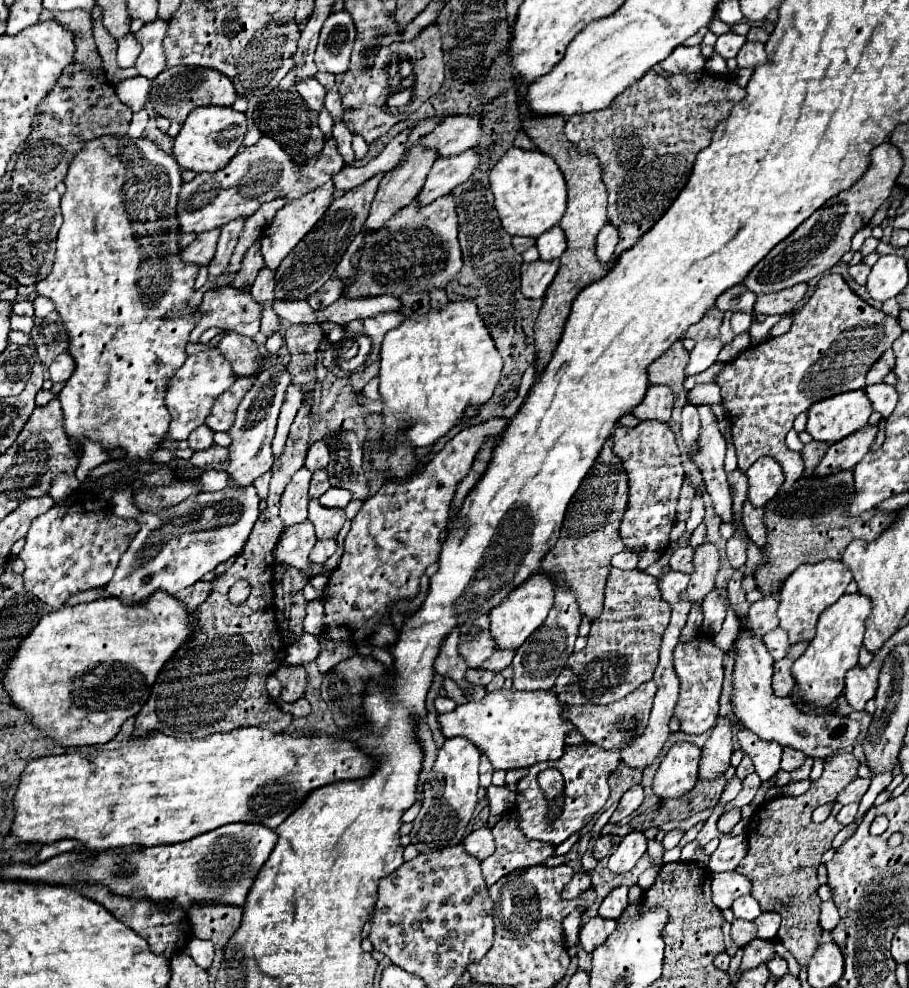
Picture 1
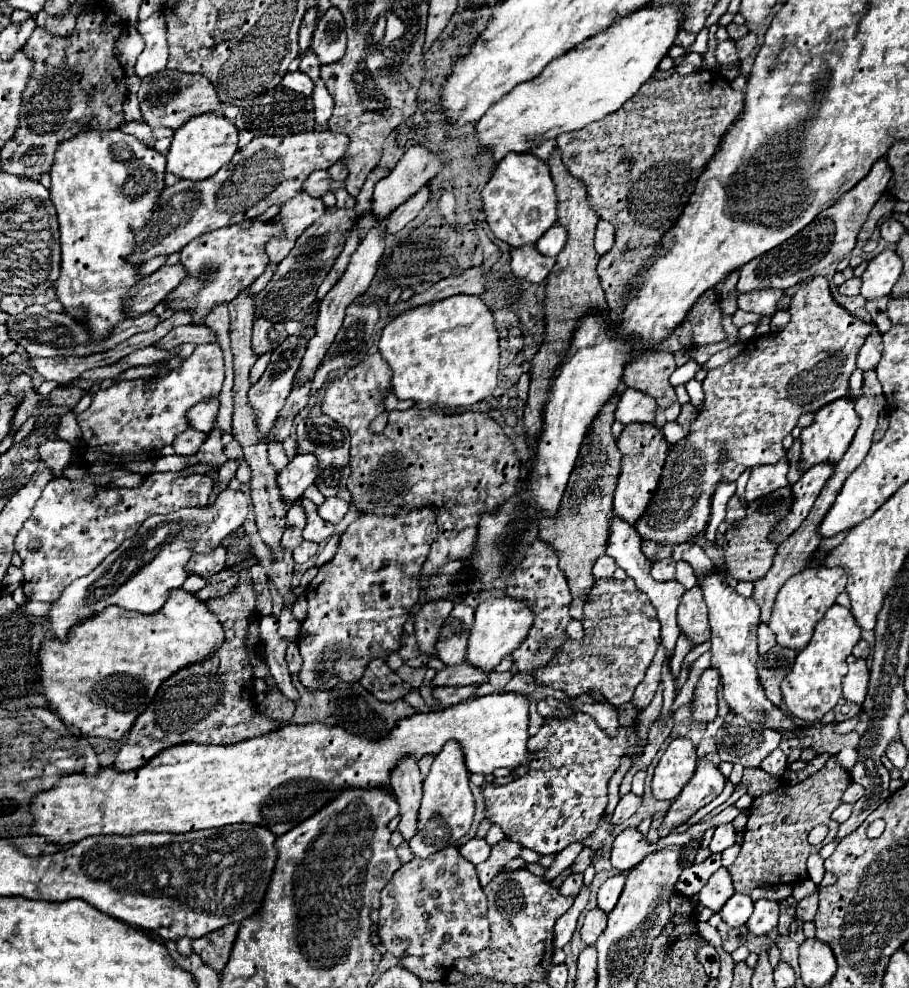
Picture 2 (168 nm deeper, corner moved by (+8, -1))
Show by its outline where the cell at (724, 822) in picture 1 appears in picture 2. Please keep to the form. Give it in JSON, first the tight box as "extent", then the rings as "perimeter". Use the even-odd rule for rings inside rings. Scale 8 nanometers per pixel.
{"extent":[710,823,736,853],"perimeter":[[[724,823],[724,825],[718,825],[716,831],[714,831],[714,837],[710,841],[710,851],[712,853],[720,853],[724,851],[726,847],[734,845],[736,841],[736,831],[732,827],[732,823]]]}

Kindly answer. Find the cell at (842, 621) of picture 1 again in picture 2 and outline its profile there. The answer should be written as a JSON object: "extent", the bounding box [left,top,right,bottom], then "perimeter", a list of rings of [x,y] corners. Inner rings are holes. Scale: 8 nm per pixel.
{"extent":[782,605,860,721],"perimeter":[[[832,605],[826,615],[816,623],[814,635],[806,649],[802,649],[794,661],[792,671],[782,681],[782,697],[788,711],[804,721],[820,721],[830,709],[836,707],[842,697],[842,677],[848,673],[846,657],[860,641],[860,629],[848,607]]]}

